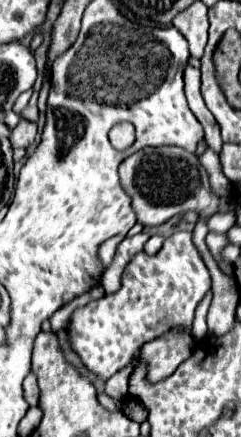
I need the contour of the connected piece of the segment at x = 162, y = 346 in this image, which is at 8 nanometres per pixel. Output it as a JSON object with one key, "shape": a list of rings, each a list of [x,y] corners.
{"shape":[[[174,328],[164,336],[144,344],[138,362],[144,360],[150,368],[148,380],[158,382],[170,376],[178,368],[178,364],[182,364],[192,354],[192,346],[194,340],[190,338],[190,334],[184,332],[182,328]]]}

